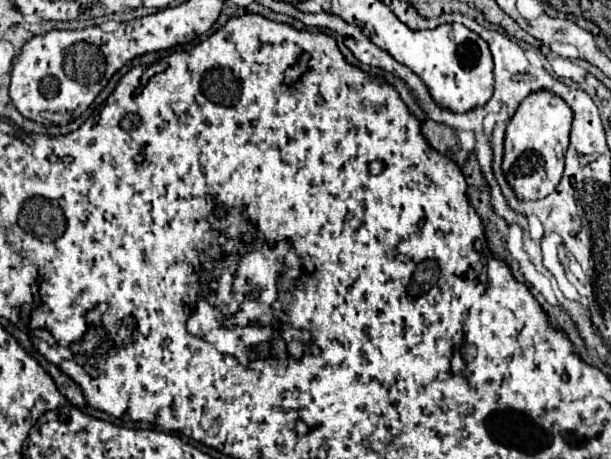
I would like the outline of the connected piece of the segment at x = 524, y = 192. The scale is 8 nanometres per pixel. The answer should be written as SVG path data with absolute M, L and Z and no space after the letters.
M536 90L522 100L506 128L502 162L506 180L520 200L540 200L558 186L564 170L564 152L570 144L570 130L572 108L554 92Z

